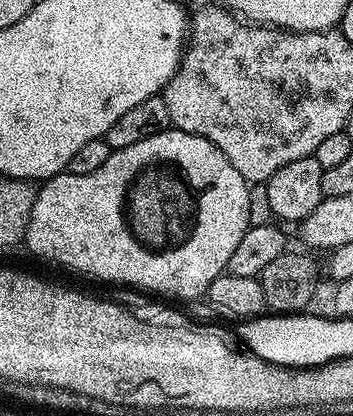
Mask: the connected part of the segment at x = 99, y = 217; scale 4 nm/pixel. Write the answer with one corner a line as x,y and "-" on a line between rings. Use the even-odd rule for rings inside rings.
169,127
165,132
151,134
151,138
143,138
143,142
135,142
135,146
123,146
110,151
107,162
99,166
91,174
75,174
71,171
64,171
58,176
52,176
50,180
44,181
37,188
35,206
31,206
31,218
27,222
24,243
37,256
45,260
54,260
65,268
74,268
77,272
86,272
97,280
110,280
113,284
130,284
133,288
146,288
149,292
162,292
165,296
178,296
181,300
193,300
204,297
205,292
219,278
222,272
228,269
231,262
231,254
243,234
249,229
249,184
227,162
223,150
219,150
207,138
199,138
195,134
187,134
178,128

